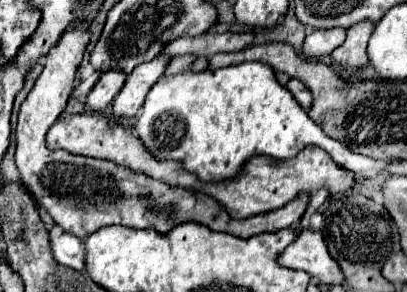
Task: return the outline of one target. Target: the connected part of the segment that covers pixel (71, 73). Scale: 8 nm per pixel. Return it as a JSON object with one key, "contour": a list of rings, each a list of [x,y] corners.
{"contour":[[[78,24],[78,28],[66,32],[66,36],[62,36],[62,40],[48,52],[42,74],[38,76],[28,98],[22,102],[16,126],[16,164],[22,176],[22,184],[30,192],[34,202],[38,206],[44,206],[54,218],[54,222],[64,228],[64,232],[84,240],[98,228],[112,224],[170,232],[178,224],[198,222],[216,232],[228,232],[240,238],[250,238],[262,232],[276,232],[298,224],[308,204],[306,200],[294,200],[294,204],[286,204],[286,208],[256,214],[244,220],[234,220],[228,214],[228,210],[208,194],[168,186],[160,180],[152,180],[150,176],[134,172],[112,160],[78,156],[66,150],[48,150],[44,144],[44,136],[48,128],[56,122],[60,112],[66,108],[66,102],[74,88],[76,68],[82,60],[86,44],[86,26]]]}

